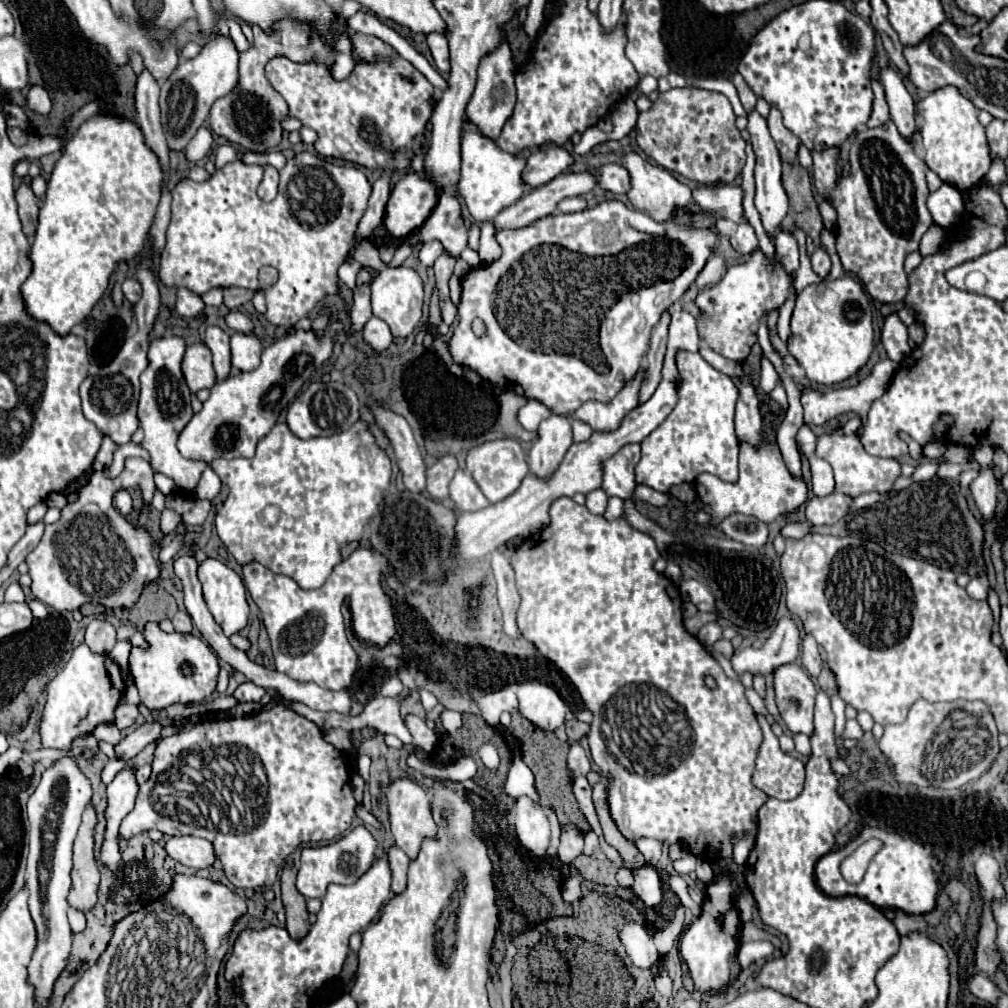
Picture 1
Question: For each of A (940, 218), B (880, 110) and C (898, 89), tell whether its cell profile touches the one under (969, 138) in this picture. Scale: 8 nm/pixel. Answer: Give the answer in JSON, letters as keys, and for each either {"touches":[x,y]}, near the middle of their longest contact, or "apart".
{"A":{"touches":[954,186]},"B":"apart","C":{"touches":[918,121]}}

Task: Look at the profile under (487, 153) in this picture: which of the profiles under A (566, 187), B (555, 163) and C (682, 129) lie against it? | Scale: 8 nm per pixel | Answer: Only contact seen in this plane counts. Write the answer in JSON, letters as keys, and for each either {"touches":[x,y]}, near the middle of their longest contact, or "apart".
{"A":{"touches":[512,203]},"B":{"touches":[521,174]},"C":"apart"}

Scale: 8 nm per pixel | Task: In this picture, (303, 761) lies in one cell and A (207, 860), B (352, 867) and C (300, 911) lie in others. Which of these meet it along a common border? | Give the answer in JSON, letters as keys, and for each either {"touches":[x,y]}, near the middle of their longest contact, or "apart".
{"A":{"touches":[199,837]},"B":{"touches":[327,841]},"C":{"touches":[280,870]}}

